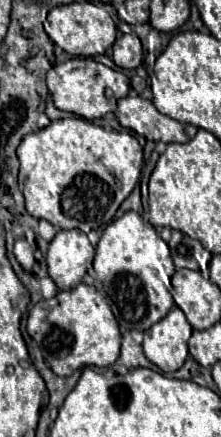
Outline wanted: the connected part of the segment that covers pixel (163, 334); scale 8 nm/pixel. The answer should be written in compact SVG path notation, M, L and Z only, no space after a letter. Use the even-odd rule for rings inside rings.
M172 307L170 313L144 331L144 355L162 371L172 373L184 365L188 357L188 339L192 327L178 307Z

